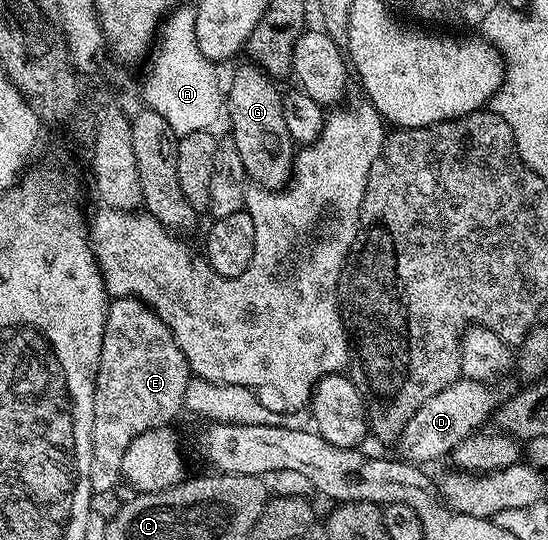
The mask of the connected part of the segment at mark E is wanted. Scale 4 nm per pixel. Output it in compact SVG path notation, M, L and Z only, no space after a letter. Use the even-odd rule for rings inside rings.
M117 297L110 302L105 329L101 332L99 371L95 374L93 397L93 461L89 465L89 481L96 496L121 483L125 451L137 437L141 437L141 433L168 426L172 422L170 419L177 418L179 411L184 410L185 389L192 379L185 353L181 353L173 333L163 324L161 317L157 317L155 310L134 297Z

